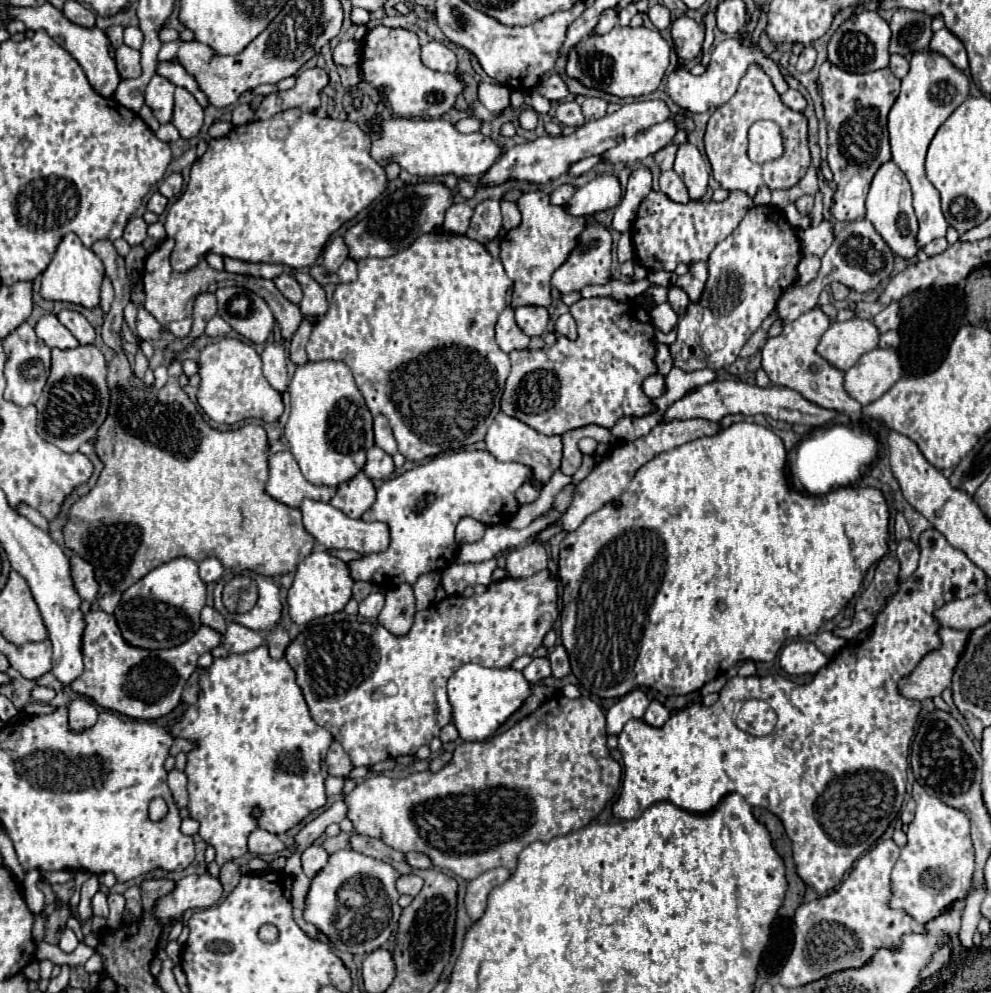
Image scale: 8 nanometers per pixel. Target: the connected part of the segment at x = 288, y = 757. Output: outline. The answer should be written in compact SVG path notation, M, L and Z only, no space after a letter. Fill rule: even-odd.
M259 646L245 654L229 654L227 658L215 658L213 666L199 672L199 702L189 706L183 720L175 724L173 736L191 738L197 736L199 748L187 754L185 774L189 778L189 814L199 820L201 838L215 848L215 862L223 866L233 858L241 858L247 852L247 836L255 828L263 828L271 834L283 834L301 822L313 810L325 806L325 754L333 742L333 736L317 726L309 714L307 702L297 686L297 674L285 658L273 660L267 646ZM259 806L263 816L253 820L251 810Z

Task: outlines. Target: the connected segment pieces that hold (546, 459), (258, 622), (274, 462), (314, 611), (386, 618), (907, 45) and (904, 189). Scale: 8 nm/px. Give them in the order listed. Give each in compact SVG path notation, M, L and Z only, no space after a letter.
M499 412L493 424L489 426L485 444L487 444L487 450L499 462L521 462L521 464L531 466L533 478L539 480L541 484L545 484L551 478L551 474L559 468L559 462L561 462L561 436L543 436L535 432L533 428L529 428L527 424L523 424L521 420L507 416L503 412Z
M251 574L251 578L257 582L257 588L259 588L259 600L253 606L253 610L245 612L245 614L231 614L225 610L223 614L225 614L227 622L237 622L237 624L243 624L257 632L269 632L279 622L281 612L283 612L279 588L267 576Z
M291 452L271 454L269 468L267 494L287 506L299 508L305 498L329 502L333 494L337 494L337 486L315 486L307 482Z
M315 550L299 564L295 572L293 586L287 592L289 614L295 624L305 624L327 614L337 614L351 600L351 588L353 588L353 578L349 574L349 564L341 562L339 558L331 556L325 550L323 552Z
M399 584L397 588L387 592L387 600L377 622L395 636L403 636L409 632L413 624L413 614L415 614L413 588L409 584Z
M897 10L889 22L891 26L891 54L911 56L921 48L927 48L933 36L933 16L917 10Z
M893 160L881 164L881 168L877 170L871 182L867 200L865 200L865 208L867 208L865 218L875 226L875 230L883 236L883 240L891 246L895 254L903 258L915 256L917 246L913 240L917 234L917 218L915 218L913 204L911 204L911 186L905 174L901 174L901 168Z

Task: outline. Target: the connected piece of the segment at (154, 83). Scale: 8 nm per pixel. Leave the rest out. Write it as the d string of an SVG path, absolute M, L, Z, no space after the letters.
M153 76L145 90L145 104L153 110L153 116L159 120L159 124L171 122L173 116L173 94L175 86L161 76Z

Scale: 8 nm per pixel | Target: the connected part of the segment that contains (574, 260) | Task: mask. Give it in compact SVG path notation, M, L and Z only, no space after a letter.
M591 222L581 234L579 244L575 246L567 262L555 270L551 282L561 294L567 294L567 292L581 290L583 286L589 286L589 284L607 284L611 278L609 268L611 268L611 234L599 222Z

